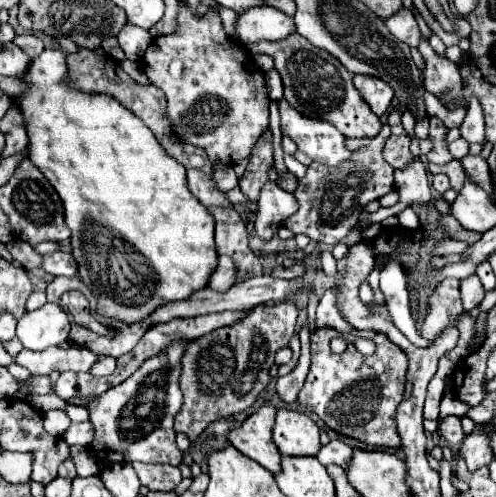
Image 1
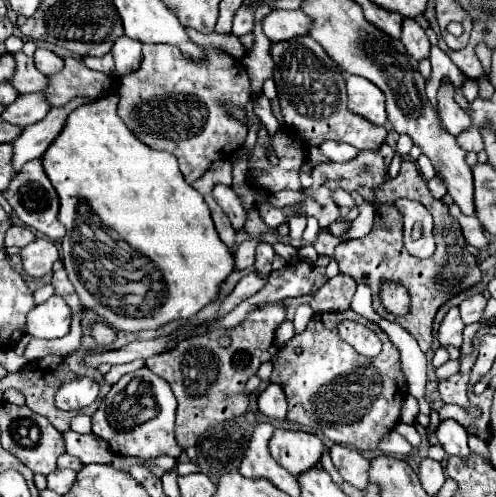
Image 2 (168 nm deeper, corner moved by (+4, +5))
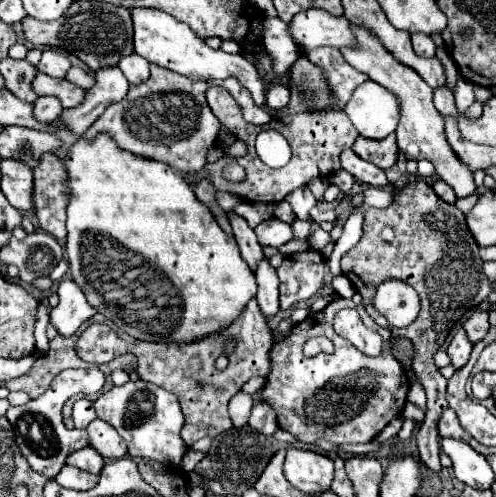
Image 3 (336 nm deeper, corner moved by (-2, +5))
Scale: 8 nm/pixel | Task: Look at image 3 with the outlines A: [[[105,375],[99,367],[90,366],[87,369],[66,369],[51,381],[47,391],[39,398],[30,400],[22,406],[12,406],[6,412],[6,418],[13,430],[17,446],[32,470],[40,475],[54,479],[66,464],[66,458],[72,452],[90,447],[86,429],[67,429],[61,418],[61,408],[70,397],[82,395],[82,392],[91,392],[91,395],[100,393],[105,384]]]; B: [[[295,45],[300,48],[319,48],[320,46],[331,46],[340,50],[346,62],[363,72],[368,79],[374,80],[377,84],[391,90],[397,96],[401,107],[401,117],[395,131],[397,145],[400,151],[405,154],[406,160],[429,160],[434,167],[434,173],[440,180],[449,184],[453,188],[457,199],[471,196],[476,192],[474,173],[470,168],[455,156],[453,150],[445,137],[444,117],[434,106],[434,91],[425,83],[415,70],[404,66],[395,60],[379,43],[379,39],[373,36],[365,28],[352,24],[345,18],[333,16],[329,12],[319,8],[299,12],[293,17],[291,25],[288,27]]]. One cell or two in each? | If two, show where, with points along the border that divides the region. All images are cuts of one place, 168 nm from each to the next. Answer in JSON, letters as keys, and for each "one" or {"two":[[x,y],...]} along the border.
{"A":"one","B":{"two":[[351,23],[350,26],[357,46],[354,48],[344,47],[340,51]]}}

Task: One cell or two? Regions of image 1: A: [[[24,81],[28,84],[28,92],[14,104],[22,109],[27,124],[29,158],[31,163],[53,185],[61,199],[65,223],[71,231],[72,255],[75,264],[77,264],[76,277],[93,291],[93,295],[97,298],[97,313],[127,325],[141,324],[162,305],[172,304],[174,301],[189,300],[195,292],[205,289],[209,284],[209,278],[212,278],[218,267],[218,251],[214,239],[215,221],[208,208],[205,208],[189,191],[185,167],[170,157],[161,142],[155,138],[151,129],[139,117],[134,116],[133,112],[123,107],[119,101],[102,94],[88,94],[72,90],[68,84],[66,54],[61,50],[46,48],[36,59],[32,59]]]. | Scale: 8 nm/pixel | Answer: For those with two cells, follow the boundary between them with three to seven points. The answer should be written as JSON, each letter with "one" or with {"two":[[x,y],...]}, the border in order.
{"A":"one"}

